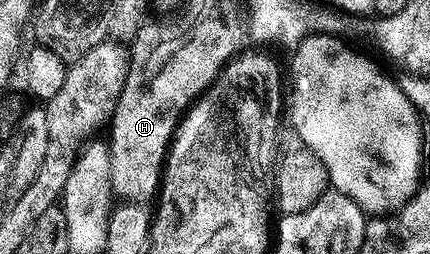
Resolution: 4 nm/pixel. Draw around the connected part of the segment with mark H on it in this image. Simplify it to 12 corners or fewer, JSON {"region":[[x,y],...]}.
{"region":[[214,16],[124,89],[107,145],[118,199],[145,204],[183,115],[237,54]]}

